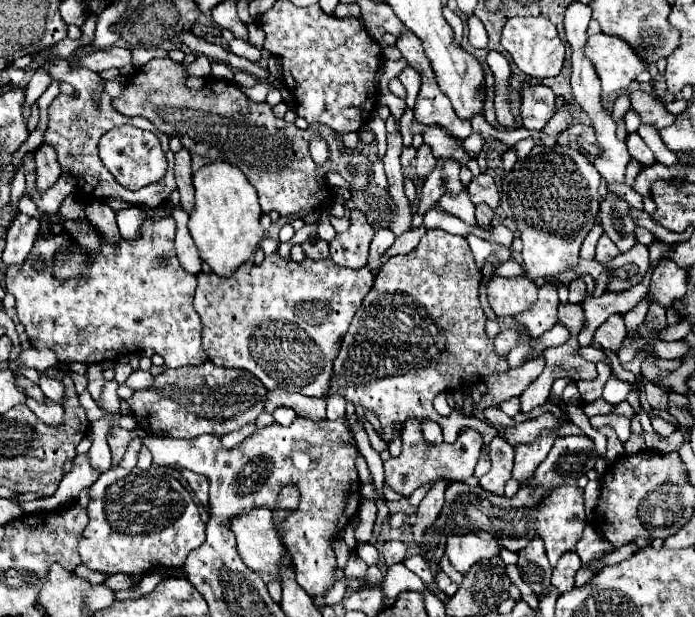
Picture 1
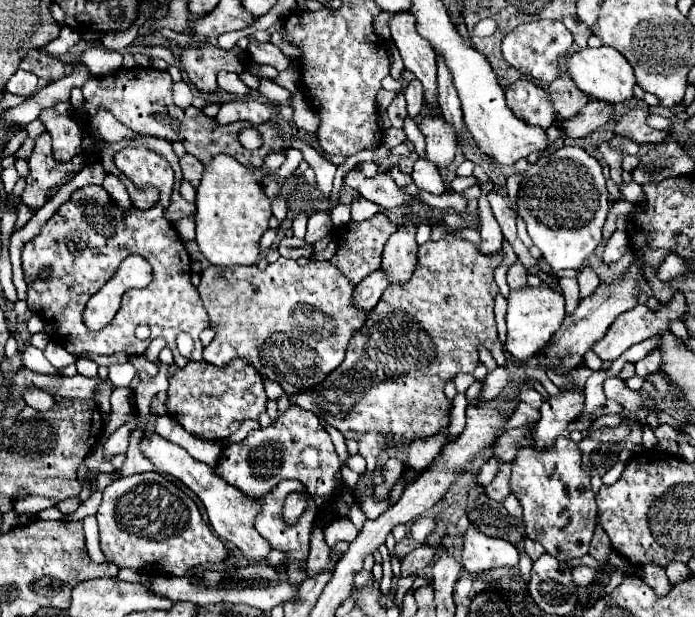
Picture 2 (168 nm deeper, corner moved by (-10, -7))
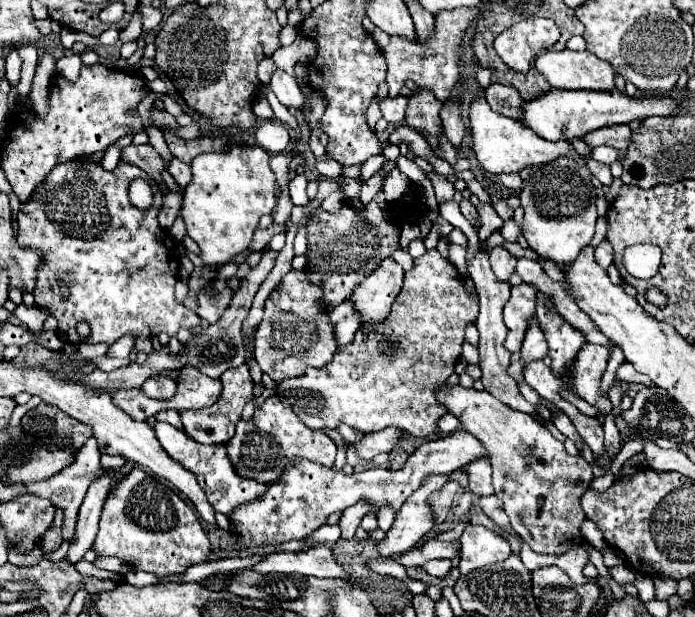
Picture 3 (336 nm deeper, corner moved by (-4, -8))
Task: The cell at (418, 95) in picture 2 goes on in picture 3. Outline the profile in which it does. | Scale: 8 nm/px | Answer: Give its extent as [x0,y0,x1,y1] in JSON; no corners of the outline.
[379,97,407,125]

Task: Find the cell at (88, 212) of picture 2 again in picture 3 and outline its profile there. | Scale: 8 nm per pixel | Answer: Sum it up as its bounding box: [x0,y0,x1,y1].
[17,157,201,345]

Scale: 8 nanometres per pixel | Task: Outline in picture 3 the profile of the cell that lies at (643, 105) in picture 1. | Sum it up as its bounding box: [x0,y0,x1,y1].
[583,125,631,153]

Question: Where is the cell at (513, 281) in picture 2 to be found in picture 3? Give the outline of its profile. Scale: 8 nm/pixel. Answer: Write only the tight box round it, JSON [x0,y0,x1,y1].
[489,245,517,281]

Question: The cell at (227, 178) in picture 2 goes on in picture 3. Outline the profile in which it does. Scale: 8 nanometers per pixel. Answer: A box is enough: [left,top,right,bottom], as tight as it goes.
[179,145,275,265]

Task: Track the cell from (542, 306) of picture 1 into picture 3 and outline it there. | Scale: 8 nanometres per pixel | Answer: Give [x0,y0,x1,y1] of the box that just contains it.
[503,283,537,353]

